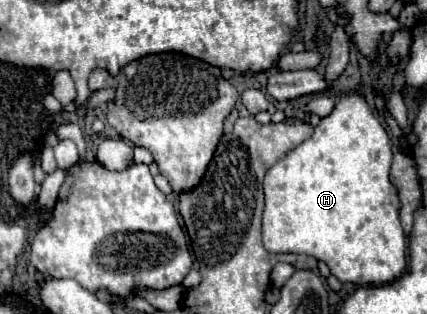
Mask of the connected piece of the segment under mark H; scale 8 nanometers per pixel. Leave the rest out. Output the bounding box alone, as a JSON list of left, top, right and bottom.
[262,94,408,286]

